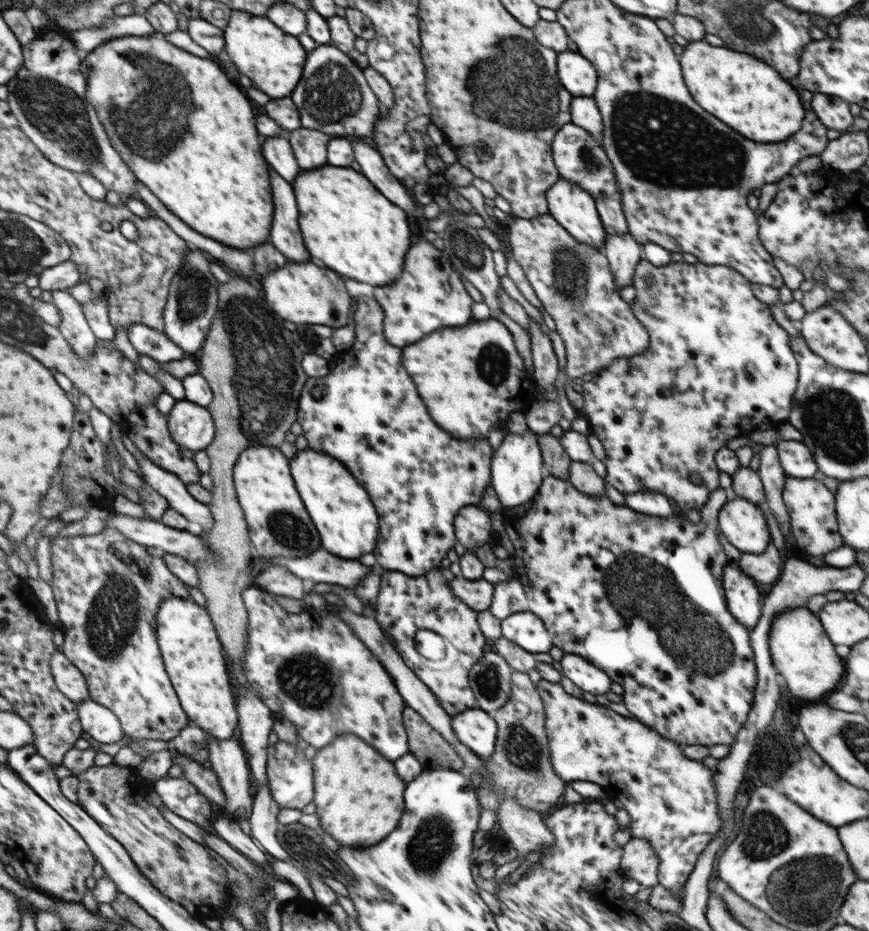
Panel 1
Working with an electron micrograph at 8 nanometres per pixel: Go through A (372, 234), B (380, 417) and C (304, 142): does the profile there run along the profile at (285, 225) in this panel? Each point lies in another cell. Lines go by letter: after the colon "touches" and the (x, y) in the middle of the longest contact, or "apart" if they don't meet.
A: touches (298, 222)
B: apart
C: apart

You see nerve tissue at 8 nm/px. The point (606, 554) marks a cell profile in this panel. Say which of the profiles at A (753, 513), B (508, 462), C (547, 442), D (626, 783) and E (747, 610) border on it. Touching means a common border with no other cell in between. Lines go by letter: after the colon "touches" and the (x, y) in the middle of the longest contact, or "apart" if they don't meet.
A: touches (719, 511)
B: touches (539, 486)
C: touches (556, 477)
D: touches (656, 731)
E: touches (726, 601)

